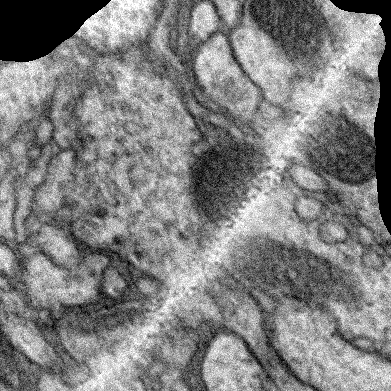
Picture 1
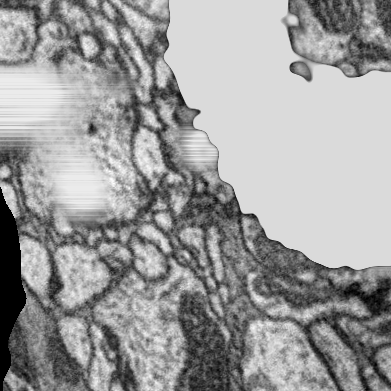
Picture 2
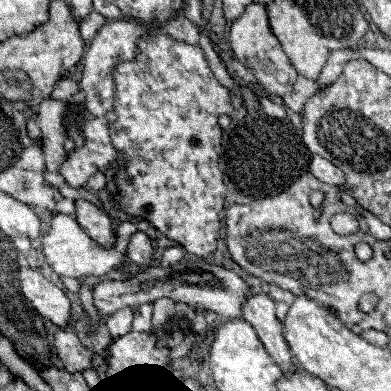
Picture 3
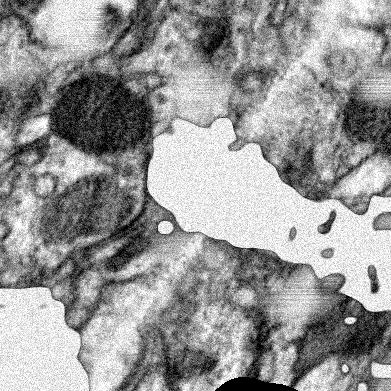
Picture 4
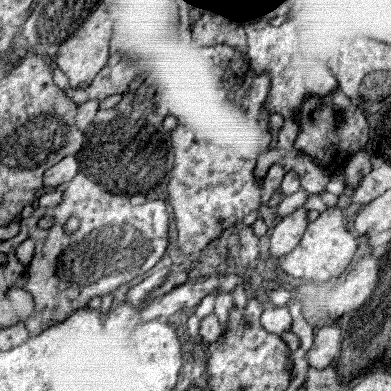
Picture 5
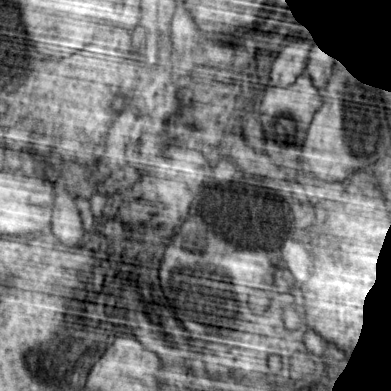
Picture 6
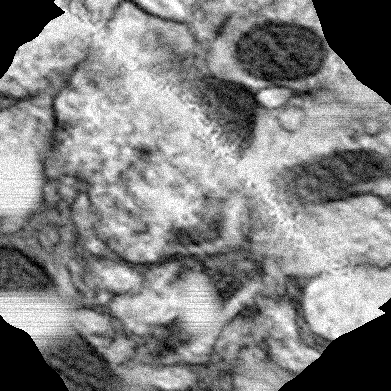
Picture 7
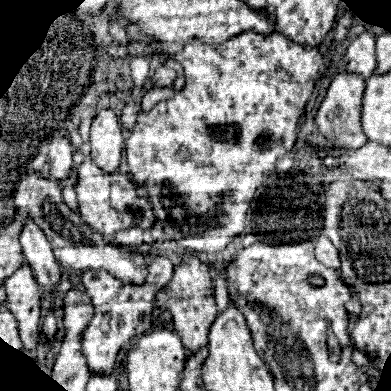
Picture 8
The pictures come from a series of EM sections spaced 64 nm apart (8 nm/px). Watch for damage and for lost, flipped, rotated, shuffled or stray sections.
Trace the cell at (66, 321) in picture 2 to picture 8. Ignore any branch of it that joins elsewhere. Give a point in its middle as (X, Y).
(24, 303)

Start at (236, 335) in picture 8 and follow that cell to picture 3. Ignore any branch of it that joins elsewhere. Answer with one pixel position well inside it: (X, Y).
(318, 339)

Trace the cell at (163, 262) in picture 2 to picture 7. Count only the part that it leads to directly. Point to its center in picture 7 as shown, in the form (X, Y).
(108, 275)

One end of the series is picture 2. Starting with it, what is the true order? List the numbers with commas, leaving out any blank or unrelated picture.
2, 6, 4, 5, 3, 1, 7, 8

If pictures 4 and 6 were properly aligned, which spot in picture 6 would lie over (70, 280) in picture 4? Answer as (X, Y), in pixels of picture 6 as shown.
(189, 371)

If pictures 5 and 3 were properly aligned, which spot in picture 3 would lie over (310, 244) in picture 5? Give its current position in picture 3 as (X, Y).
(80, 244)

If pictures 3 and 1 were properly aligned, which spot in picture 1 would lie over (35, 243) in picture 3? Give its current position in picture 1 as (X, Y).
(7, 278)

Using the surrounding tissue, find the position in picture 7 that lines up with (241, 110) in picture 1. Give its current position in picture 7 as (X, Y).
(183, 52)

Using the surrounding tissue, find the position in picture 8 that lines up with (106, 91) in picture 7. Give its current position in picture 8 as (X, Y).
(275, 75)

